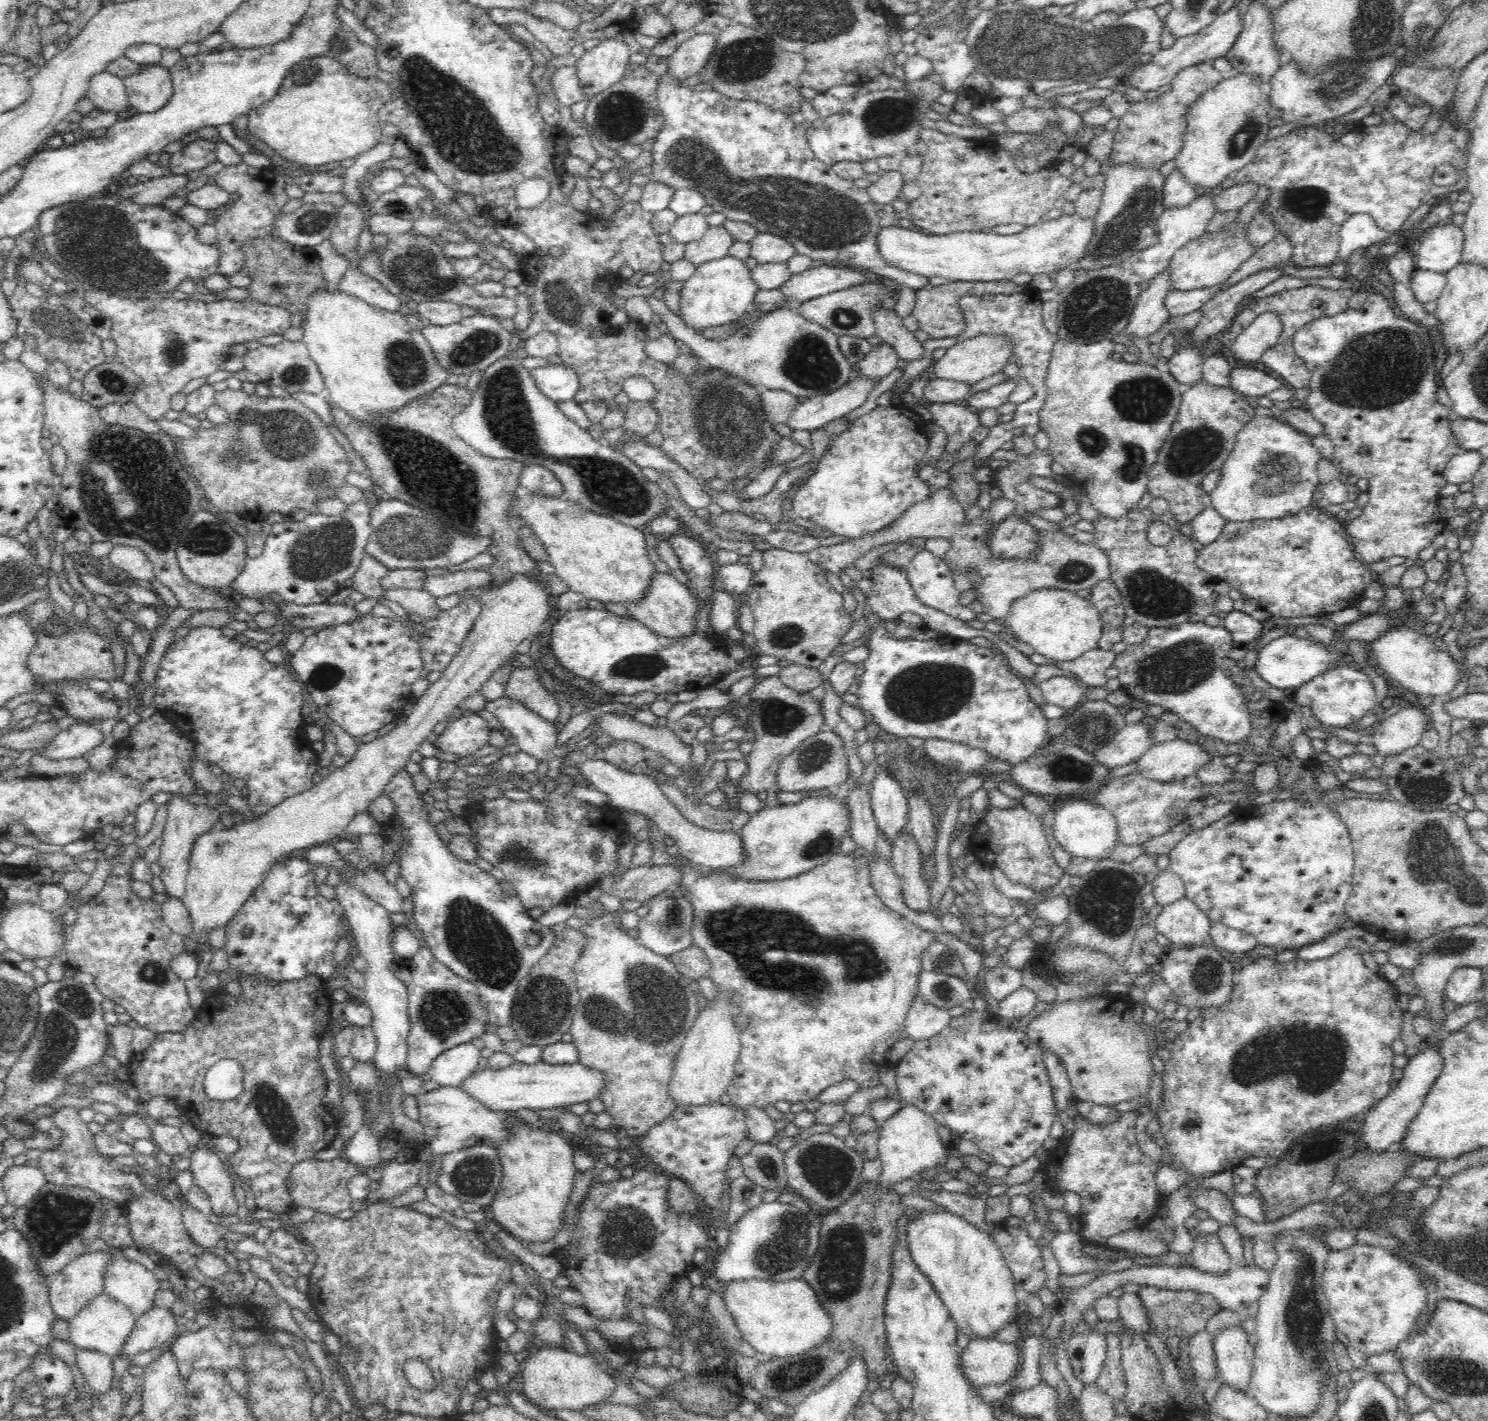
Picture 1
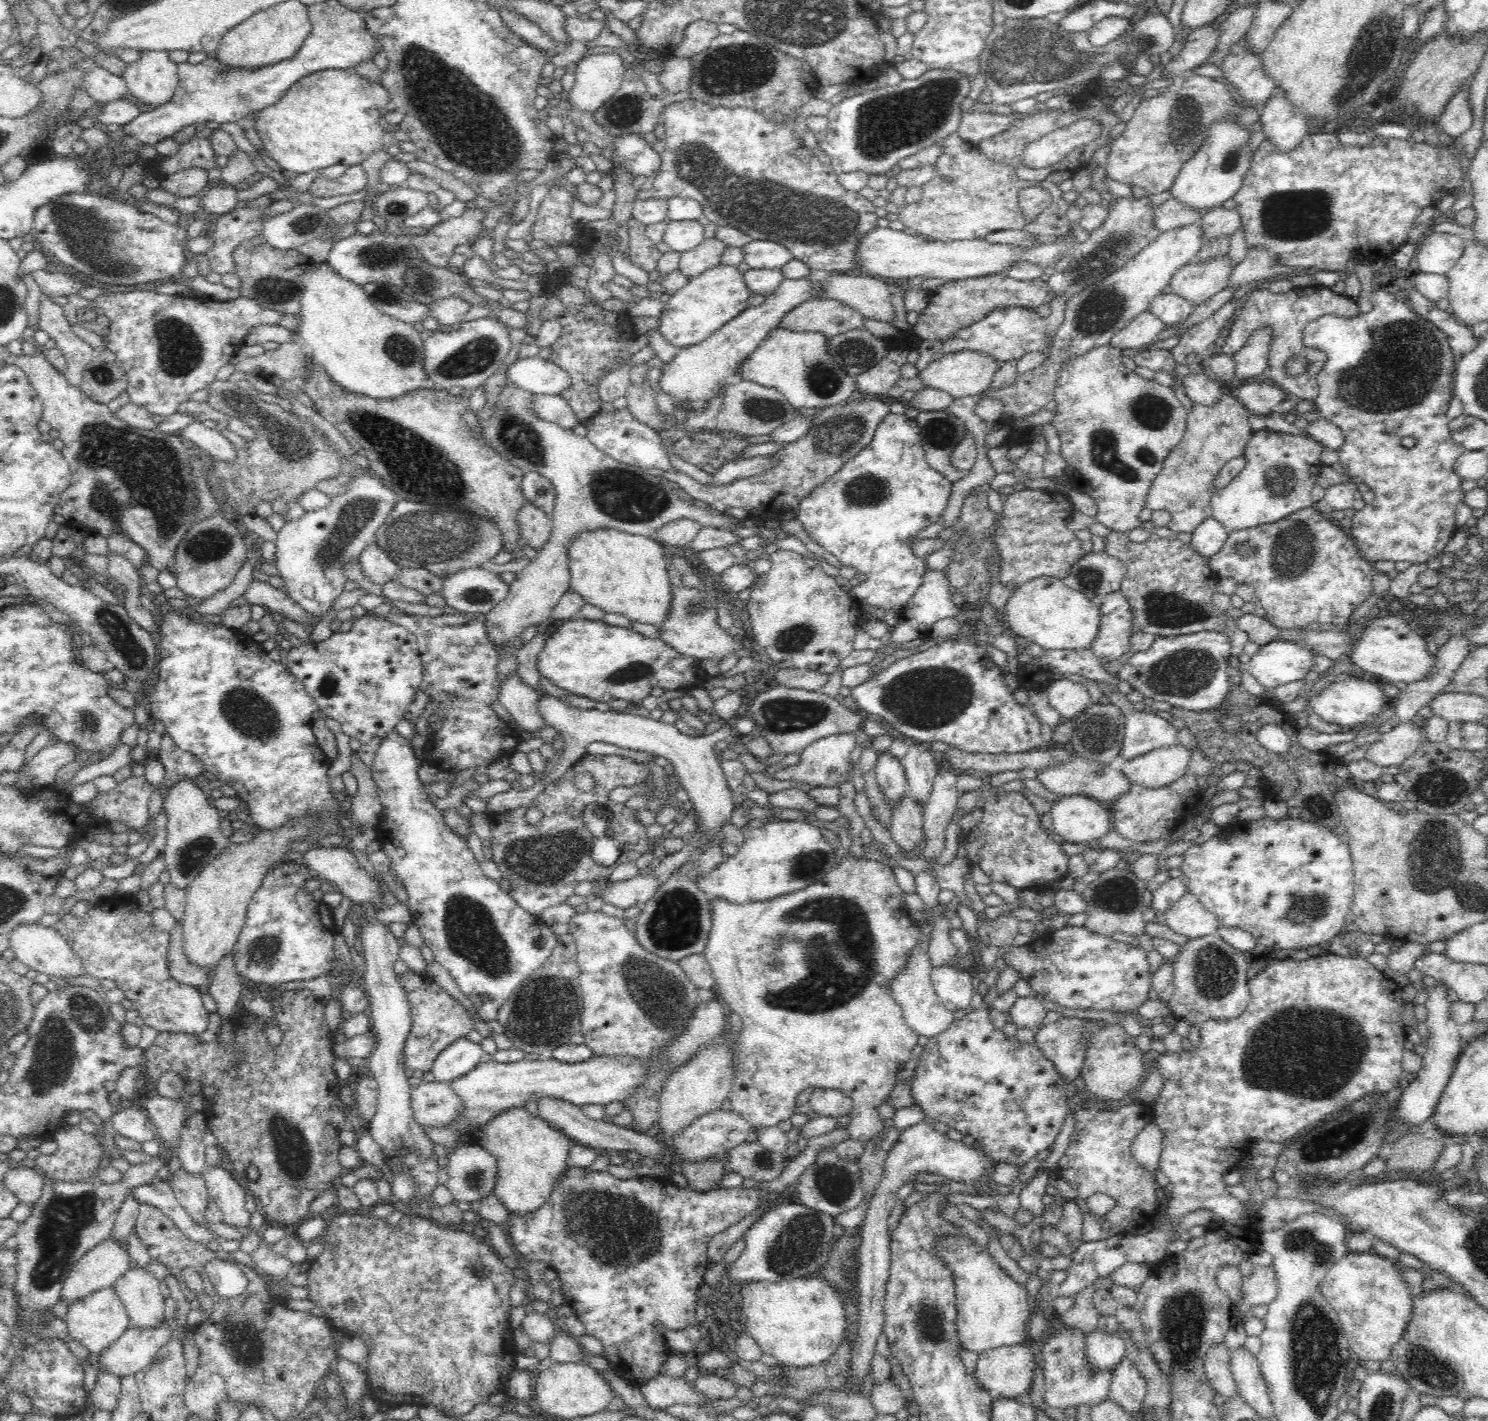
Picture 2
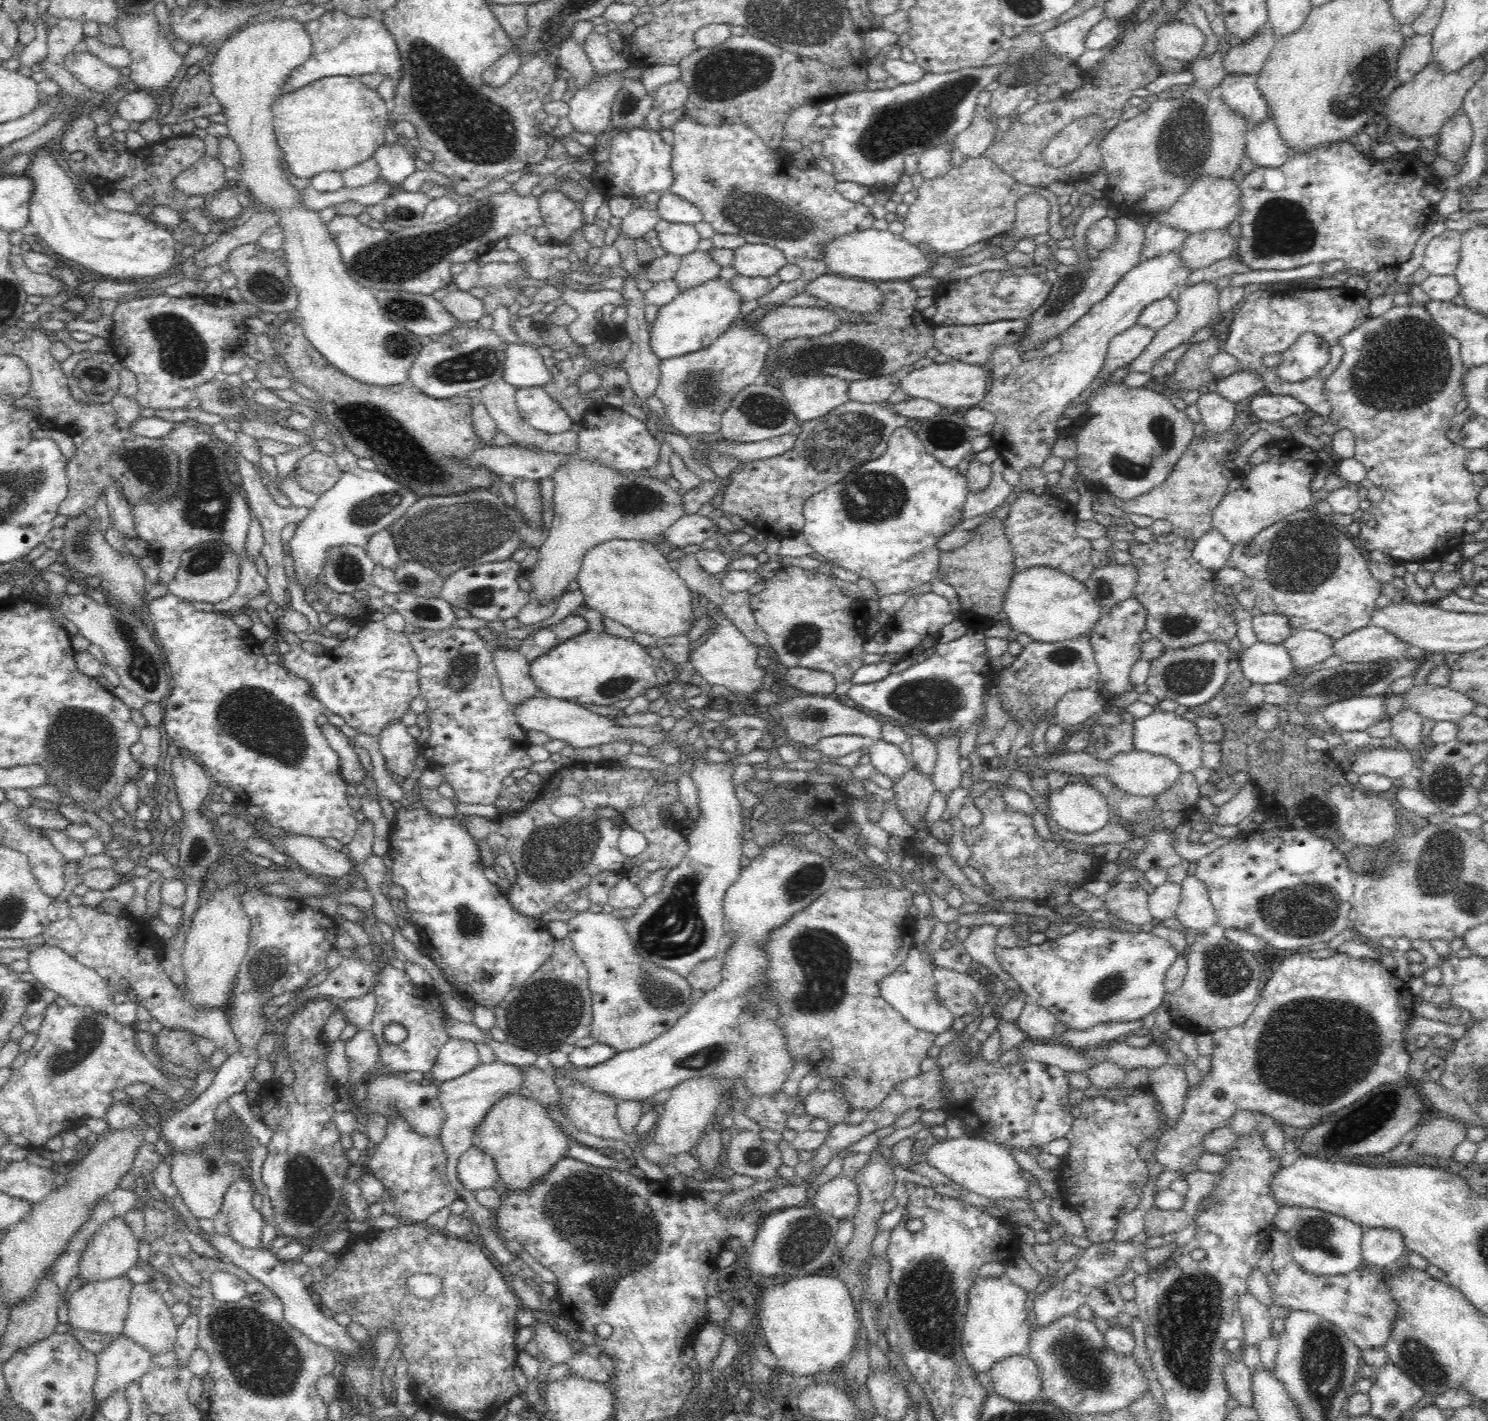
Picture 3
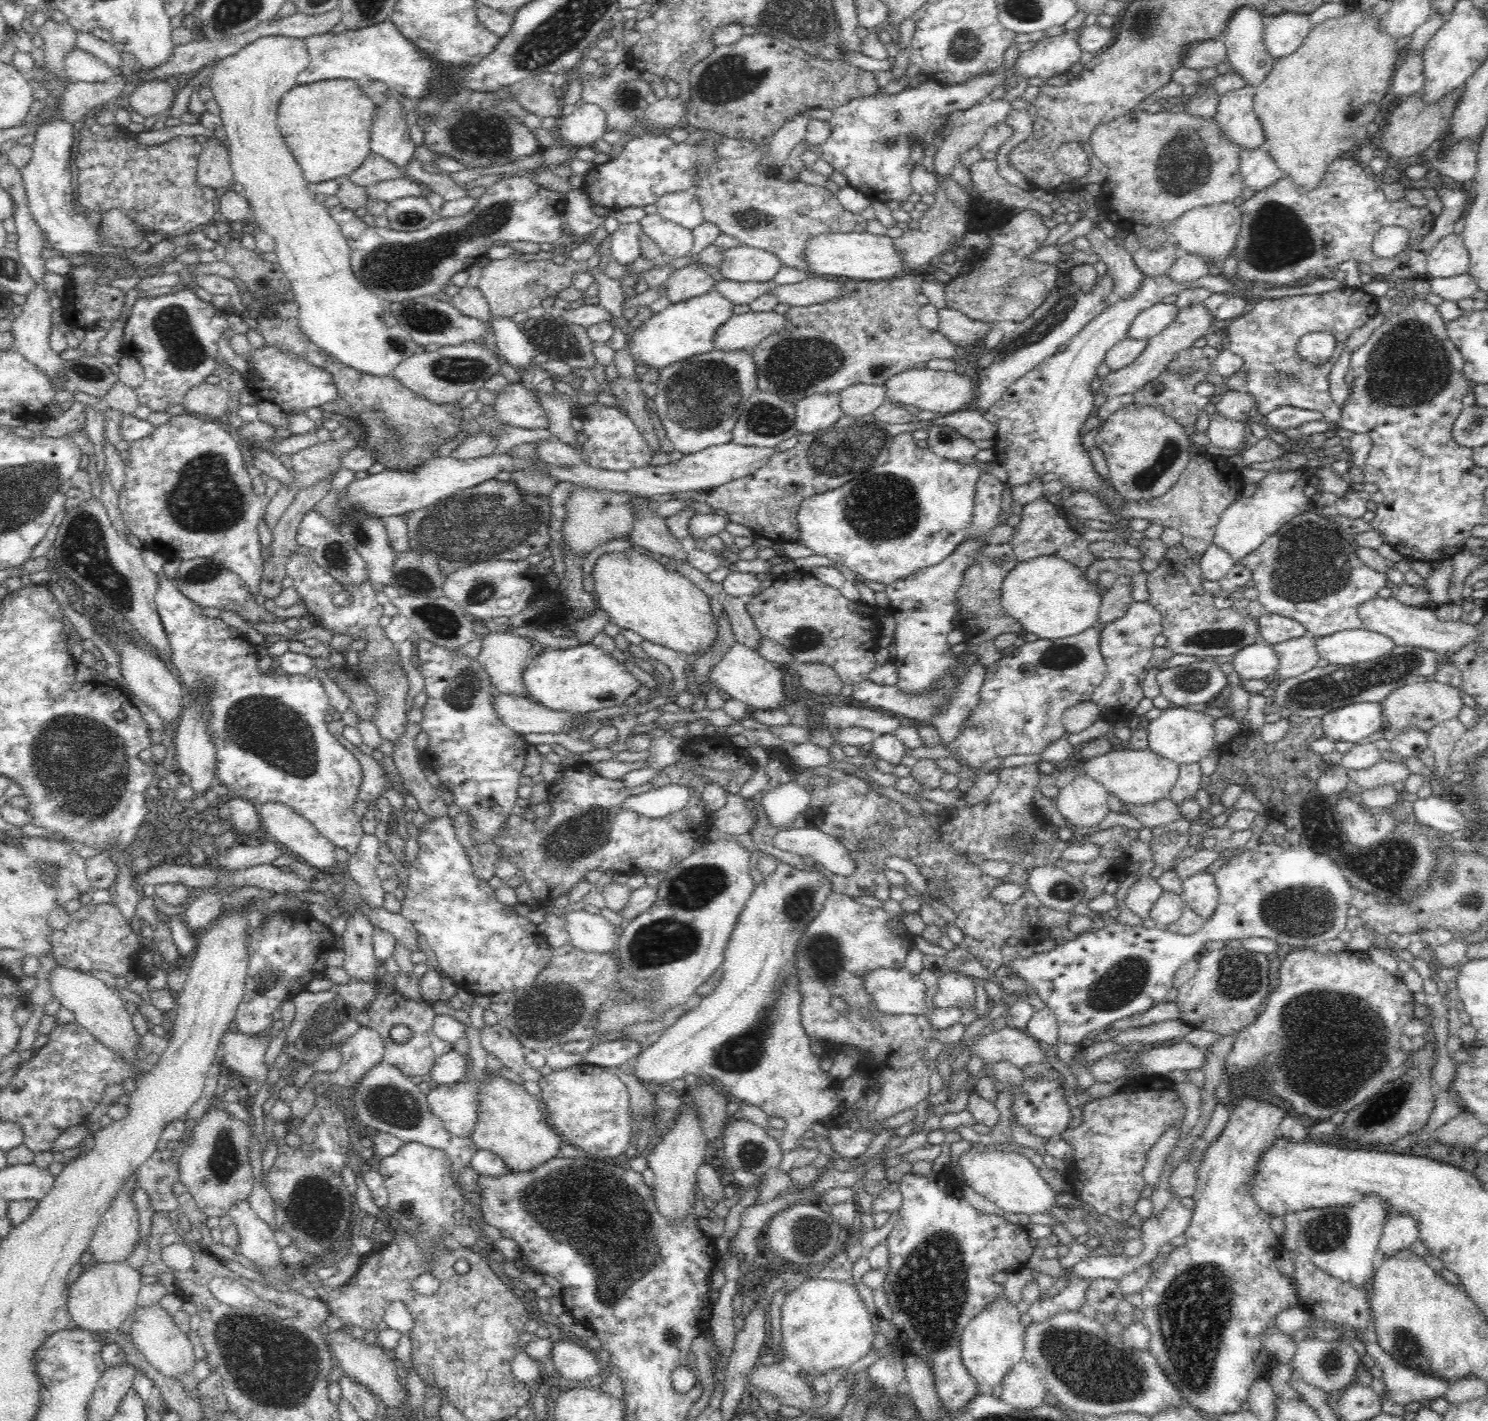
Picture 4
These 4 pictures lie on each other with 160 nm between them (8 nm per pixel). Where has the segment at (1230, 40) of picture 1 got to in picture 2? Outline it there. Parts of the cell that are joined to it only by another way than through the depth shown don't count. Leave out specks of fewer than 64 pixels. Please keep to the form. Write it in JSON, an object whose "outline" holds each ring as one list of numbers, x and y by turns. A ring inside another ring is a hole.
{"outline":[[1219,21,1200,27,1188,34,1188,40,1176,60,1172,60,1164,75,1182,75,1189,73,1194,68,1203,65,1207,57,1214,51,1219,36]]}

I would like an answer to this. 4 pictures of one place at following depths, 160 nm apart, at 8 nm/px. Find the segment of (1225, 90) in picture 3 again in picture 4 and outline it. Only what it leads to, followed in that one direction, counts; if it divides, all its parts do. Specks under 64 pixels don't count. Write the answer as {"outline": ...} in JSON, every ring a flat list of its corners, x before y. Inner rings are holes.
{"outline":[[1242,87,1219,98,1215,123,1221,134,1238,149,1257,149,1264,144,1265,134,1254,112,1257,89]]}

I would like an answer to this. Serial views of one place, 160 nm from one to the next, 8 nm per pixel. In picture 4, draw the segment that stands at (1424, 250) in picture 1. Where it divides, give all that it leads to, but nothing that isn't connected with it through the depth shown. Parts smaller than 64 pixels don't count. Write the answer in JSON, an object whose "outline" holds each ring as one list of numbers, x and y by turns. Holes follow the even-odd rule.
{"outline":[[1454,232,1442,237,1428,257,1428,278,1453,278,1469,274,1470,253,1462,235]]}

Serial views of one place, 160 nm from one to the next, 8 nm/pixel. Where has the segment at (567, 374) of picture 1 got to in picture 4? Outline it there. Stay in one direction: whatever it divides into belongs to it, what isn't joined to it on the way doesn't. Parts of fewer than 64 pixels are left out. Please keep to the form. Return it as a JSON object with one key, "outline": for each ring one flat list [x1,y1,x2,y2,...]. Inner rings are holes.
{"outline":[[490,314,490,318,490,329,496,337,499,356,516,366,521,374,532,367,530,362,537,352,526,338,520,324,504,316]]}

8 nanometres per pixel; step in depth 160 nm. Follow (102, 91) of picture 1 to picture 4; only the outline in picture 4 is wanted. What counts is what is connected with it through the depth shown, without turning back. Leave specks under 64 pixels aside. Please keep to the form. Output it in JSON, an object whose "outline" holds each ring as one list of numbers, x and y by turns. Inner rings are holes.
{"outline":[[77,47,64,56,63,68,71,83,105,82,118,72,112,69,104,60,94,57]]}

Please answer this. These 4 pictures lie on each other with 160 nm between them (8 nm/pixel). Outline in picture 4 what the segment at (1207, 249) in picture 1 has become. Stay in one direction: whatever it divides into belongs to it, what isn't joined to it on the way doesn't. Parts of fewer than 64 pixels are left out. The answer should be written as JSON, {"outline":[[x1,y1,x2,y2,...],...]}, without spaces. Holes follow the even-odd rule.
{"outline":[[1202,304,1190,305,1188,308,1179,310,1176,320,1158,336,1151,338,1147,342,1144,352,1130,366,1117,371,1110,371,1105,378,1094,377,1092,384,1090,384,1092,395,1103,394,1106,400,1115,396,1126,396,1126,394,1133,396,1145,384,1154,380,1162,370,1166,370,1166,364,1170,364,1177,352,1192,347,1193,342,1206,335,1214,318,1215,315,1208,313,1206,306]]}

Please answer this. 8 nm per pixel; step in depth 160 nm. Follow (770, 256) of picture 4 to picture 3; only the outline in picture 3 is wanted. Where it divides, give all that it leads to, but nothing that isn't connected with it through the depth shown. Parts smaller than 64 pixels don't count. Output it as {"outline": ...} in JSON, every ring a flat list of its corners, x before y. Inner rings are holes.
{"outline":[[748,242,740,246,740,248,736,248,733,251,733,257,734,260,732,260,727,274,746,278,770,278,770,276,777,275,780,268,787,263,782,251,777,248,765,244,750,244]]}

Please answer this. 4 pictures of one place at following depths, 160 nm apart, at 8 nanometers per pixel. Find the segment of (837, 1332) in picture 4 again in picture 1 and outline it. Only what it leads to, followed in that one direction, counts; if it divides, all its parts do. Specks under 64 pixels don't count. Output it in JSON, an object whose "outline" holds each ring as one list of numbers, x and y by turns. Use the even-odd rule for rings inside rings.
{"outline":[[739,1280,720,1289,727,1311,738,1325,743,1340,769,1358,802,1356,824,1344,832,1332,832,1315,818,1302,814,1290,805,1280]]}

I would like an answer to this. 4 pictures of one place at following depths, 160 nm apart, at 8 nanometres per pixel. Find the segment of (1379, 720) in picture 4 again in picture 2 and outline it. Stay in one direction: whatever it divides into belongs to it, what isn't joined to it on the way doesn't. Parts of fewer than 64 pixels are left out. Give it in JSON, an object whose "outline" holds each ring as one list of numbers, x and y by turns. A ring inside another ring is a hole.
{"outline":[[1347,675,1336,679,1320,694,1312,697,1310,702,1313,712,1316,712,1324,722,1350,728,1370,720,1375,714,1380,714,1389,704,1389,699,1380,690,1378,684]]}

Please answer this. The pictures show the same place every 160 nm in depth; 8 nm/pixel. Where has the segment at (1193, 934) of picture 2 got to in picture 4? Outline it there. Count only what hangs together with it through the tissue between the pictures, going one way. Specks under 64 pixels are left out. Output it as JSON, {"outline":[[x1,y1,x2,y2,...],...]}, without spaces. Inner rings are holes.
{"outline":[[1198,871,1182,881,1181,900,1199,916,1208,920,1217,907,1219,890,1215,885,1215,874]]}

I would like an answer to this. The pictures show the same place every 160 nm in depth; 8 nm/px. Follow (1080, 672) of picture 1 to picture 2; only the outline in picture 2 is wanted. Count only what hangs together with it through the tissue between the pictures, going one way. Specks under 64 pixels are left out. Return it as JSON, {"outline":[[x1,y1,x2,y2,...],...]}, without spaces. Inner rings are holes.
{"outline":[[1121,692,1109,696,1110,702,1125,714,1122,758,1131,760,1158,748,1179,744,1179,730,1156,711,1138,712,1133,702]]}

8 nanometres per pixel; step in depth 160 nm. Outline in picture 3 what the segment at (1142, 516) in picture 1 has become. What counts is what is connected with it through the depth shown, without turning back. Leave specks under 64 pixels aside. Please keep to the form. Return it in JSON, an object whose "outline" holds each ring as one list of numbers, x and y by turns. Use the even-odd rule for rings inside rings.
{"outline":[[1173,533,1154,537,1148,544,1130,544,1130,554,1138,572,1133,597,1148,611,1146,631,1160,640,1165,649,1187,649,1206,641,1226,645,1237,636,1234,616,1212,598,1215,572,1195,562,1184,539]]}

